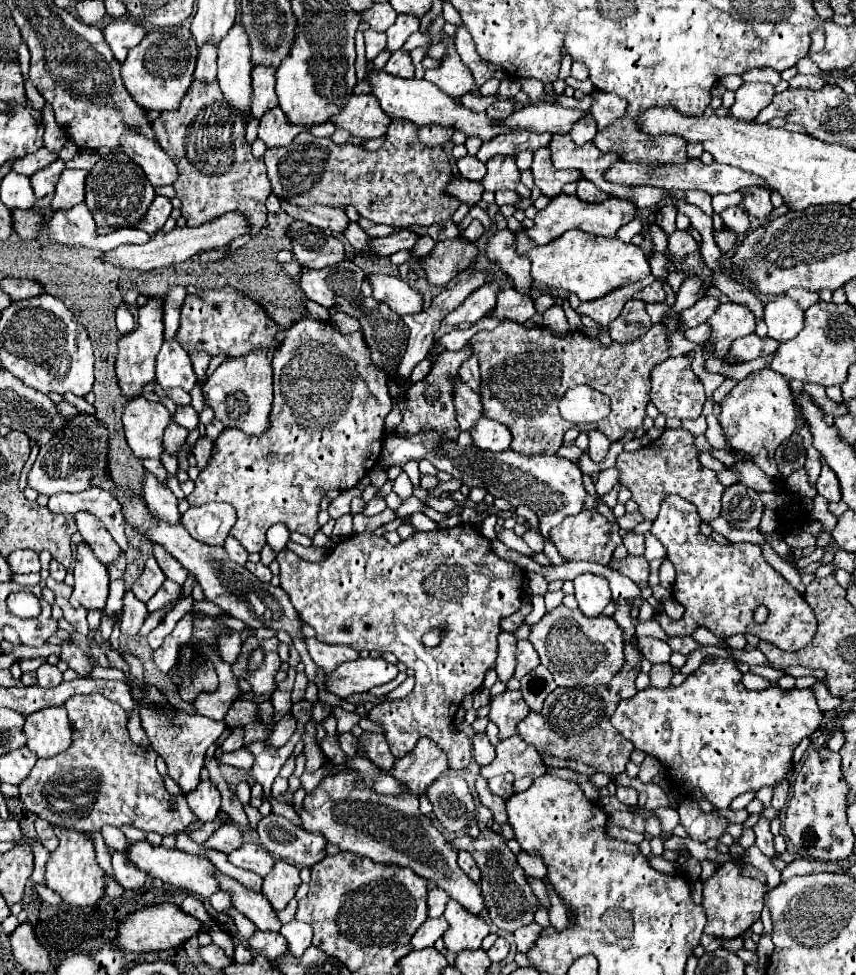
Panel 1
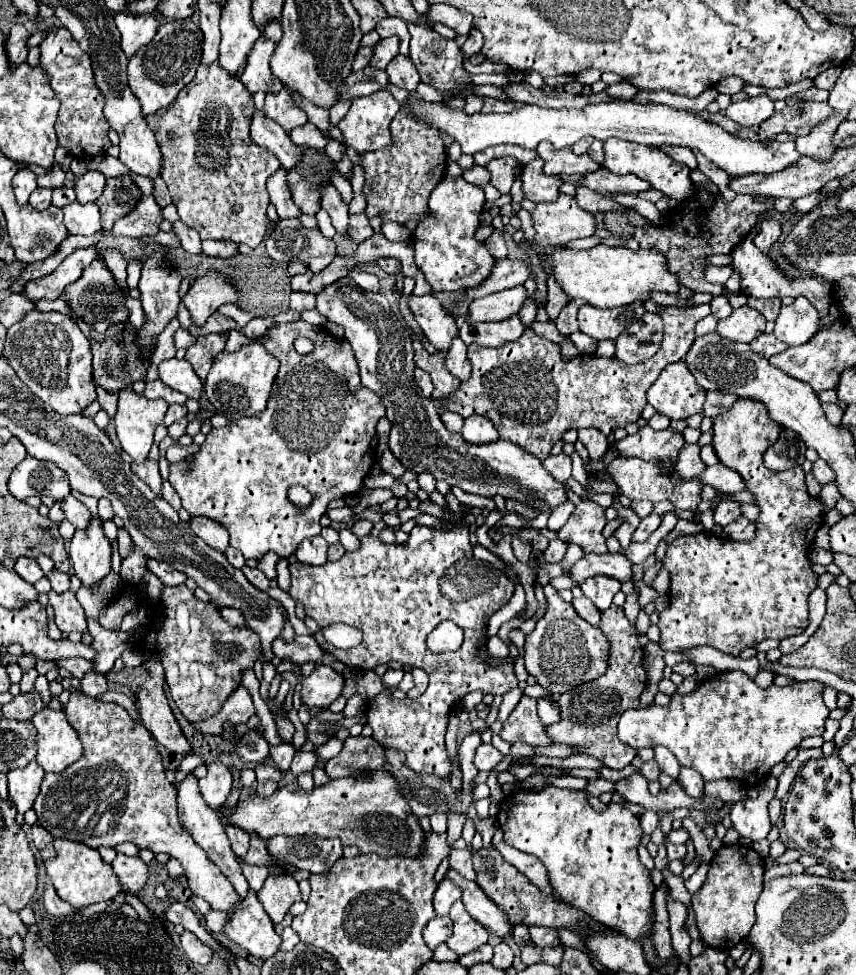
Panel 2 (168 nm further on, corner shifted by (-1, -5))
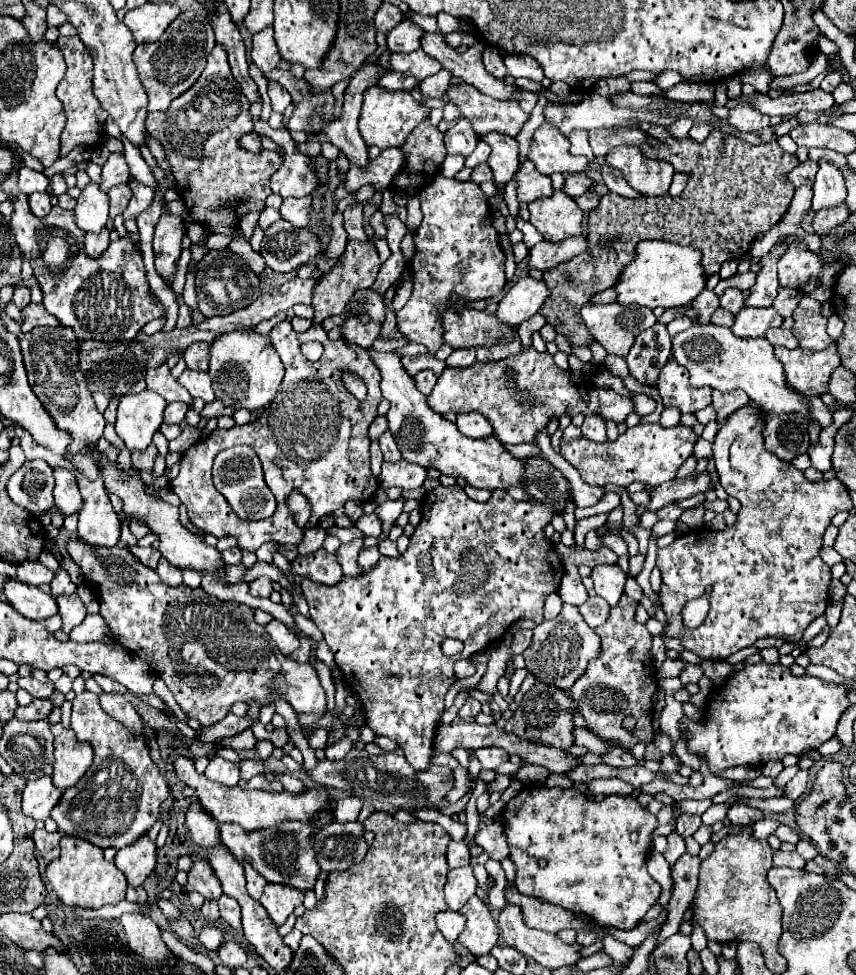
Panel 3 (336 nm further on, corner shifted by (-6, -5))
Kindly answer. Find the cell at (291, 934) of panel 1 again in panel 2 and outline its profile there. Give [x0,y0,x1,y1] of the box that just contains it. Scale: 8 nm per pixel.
[281,928,299,950]

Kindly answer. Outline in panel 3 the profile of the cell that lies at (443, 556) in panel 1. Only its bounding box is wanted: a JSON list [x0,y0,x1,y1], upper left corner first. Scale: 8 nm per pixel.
[302,484,564,768]

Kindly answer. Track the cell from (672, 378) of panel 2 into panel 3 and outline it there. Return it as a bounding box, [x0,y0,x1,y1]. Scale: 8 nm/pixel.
[656,360,712,414]

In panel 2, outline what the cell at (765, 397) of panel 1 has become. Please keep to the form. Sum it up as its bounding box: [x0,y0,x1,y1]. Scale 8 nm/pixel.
[659,398,823,656]

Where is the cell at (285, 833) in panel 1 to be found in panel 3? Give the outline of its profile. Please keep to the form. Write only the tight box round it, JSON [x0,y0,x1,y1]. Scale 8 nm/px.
[314,820,368,872]

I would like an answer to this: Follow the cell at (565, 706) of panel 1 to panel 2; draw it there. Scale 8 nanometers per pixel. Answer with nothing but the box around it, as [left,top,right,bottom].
[545,606,651,770]

